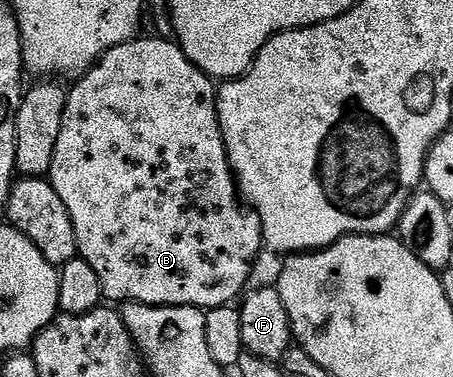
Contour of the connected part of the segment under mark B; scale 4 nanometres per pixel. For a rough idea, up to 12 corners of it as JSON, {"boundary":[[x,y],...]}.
{"boundary":[[136,37],[49,181],[104,300],[226,307],[263,226],[217,87]]}

